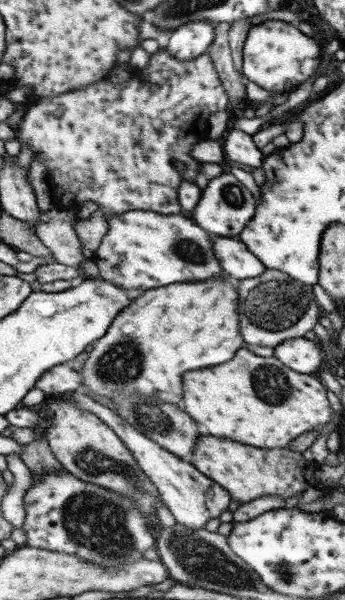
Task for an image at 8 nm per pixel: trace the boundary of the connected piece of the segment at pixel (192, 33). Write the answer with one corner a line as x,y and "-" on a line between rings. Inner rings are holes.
193,21
177,27
171,32
167,45
164,47
166,52
179,61
189,61
195,59
199,54
206,53
209,44
213,41
214,30
211,22

